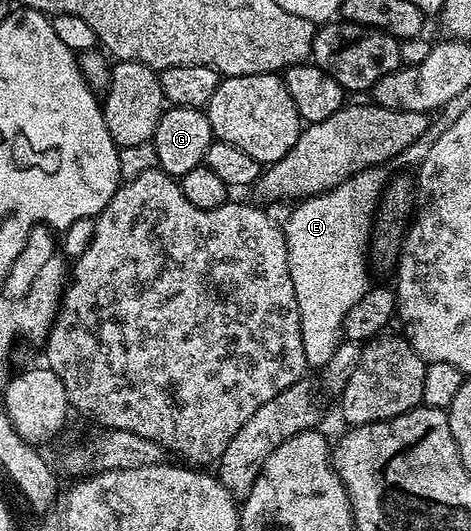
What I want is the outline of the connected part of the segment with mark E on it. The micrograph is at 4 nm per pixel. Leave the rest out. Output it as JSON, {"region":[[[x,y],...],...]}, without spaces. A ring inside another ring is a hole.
{"region":[[[384,166],[368,167],[329,191],[300,200],[283,223],[304,357],[312,368],[319,369],[330,359],[341,341],[340,328],[347,309],[370,286],[365,251],[367,255],[375,227],[375,210],[387,186],[385,170]]]}

